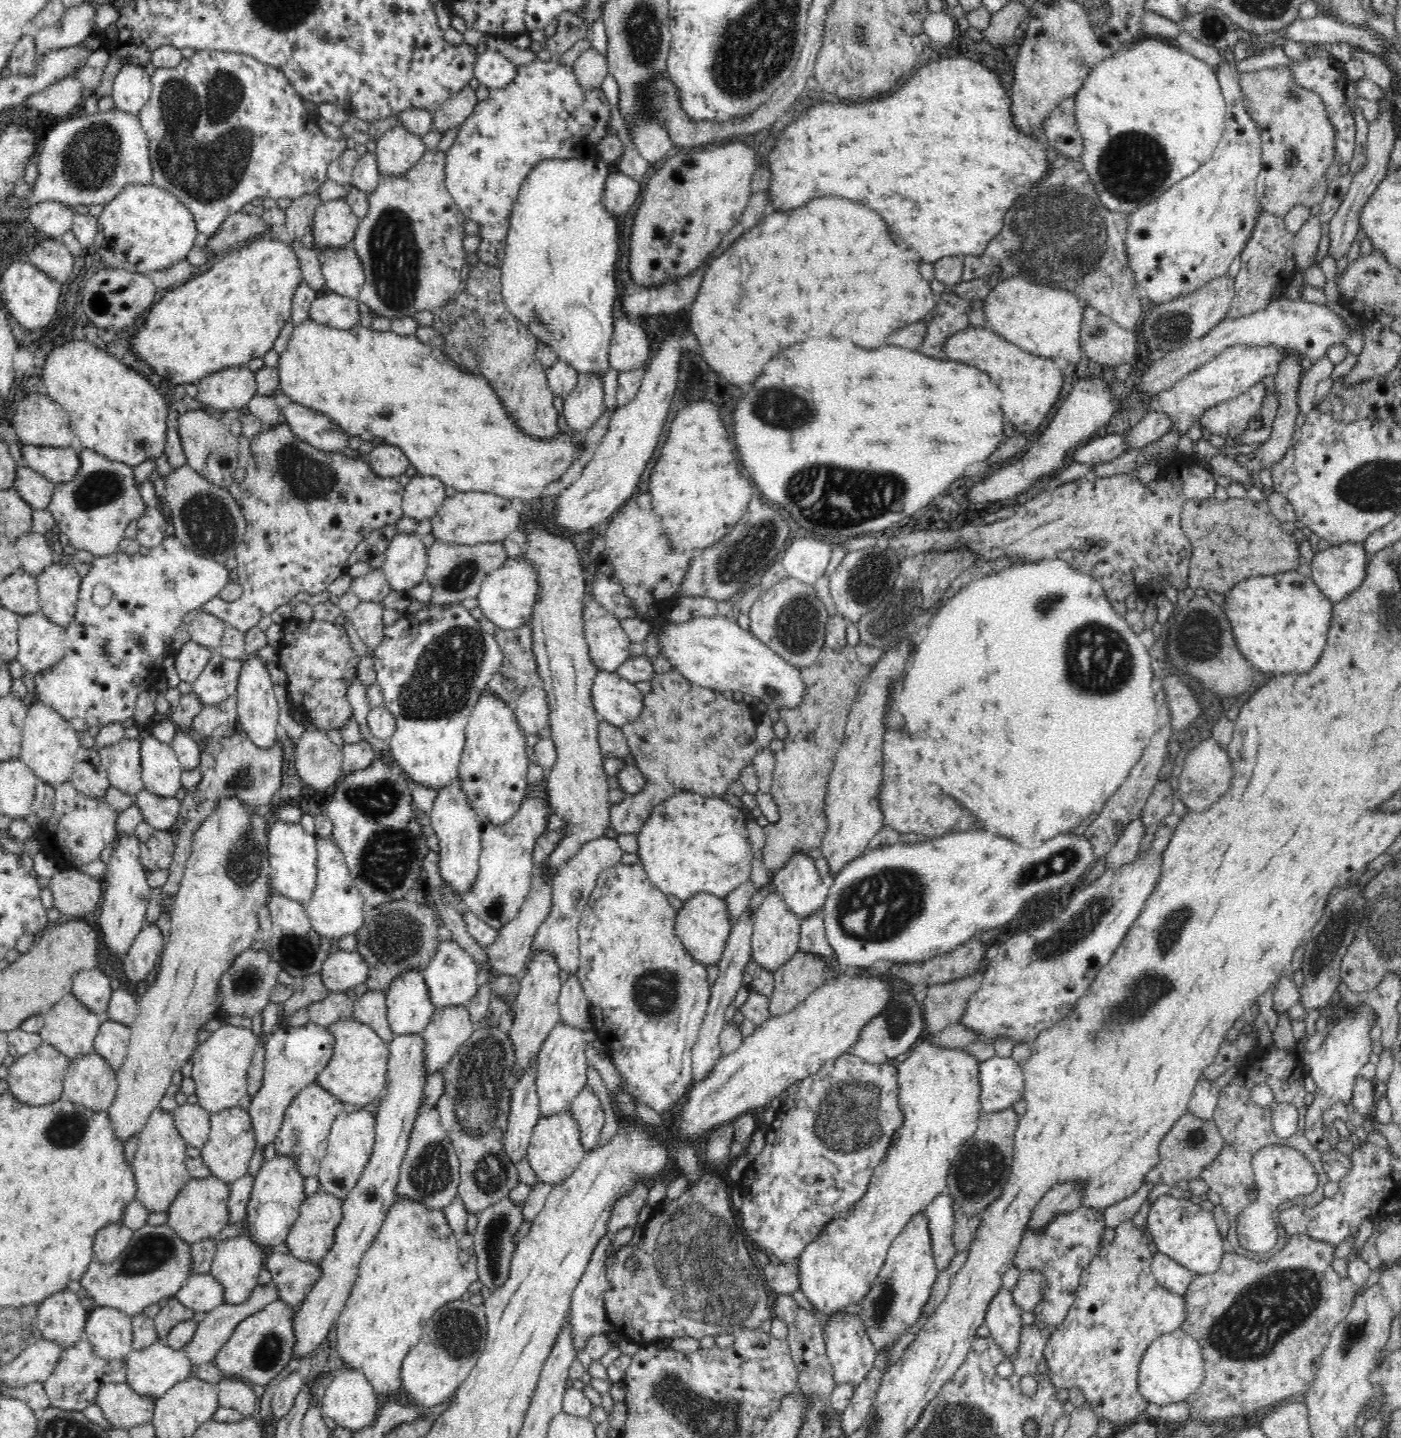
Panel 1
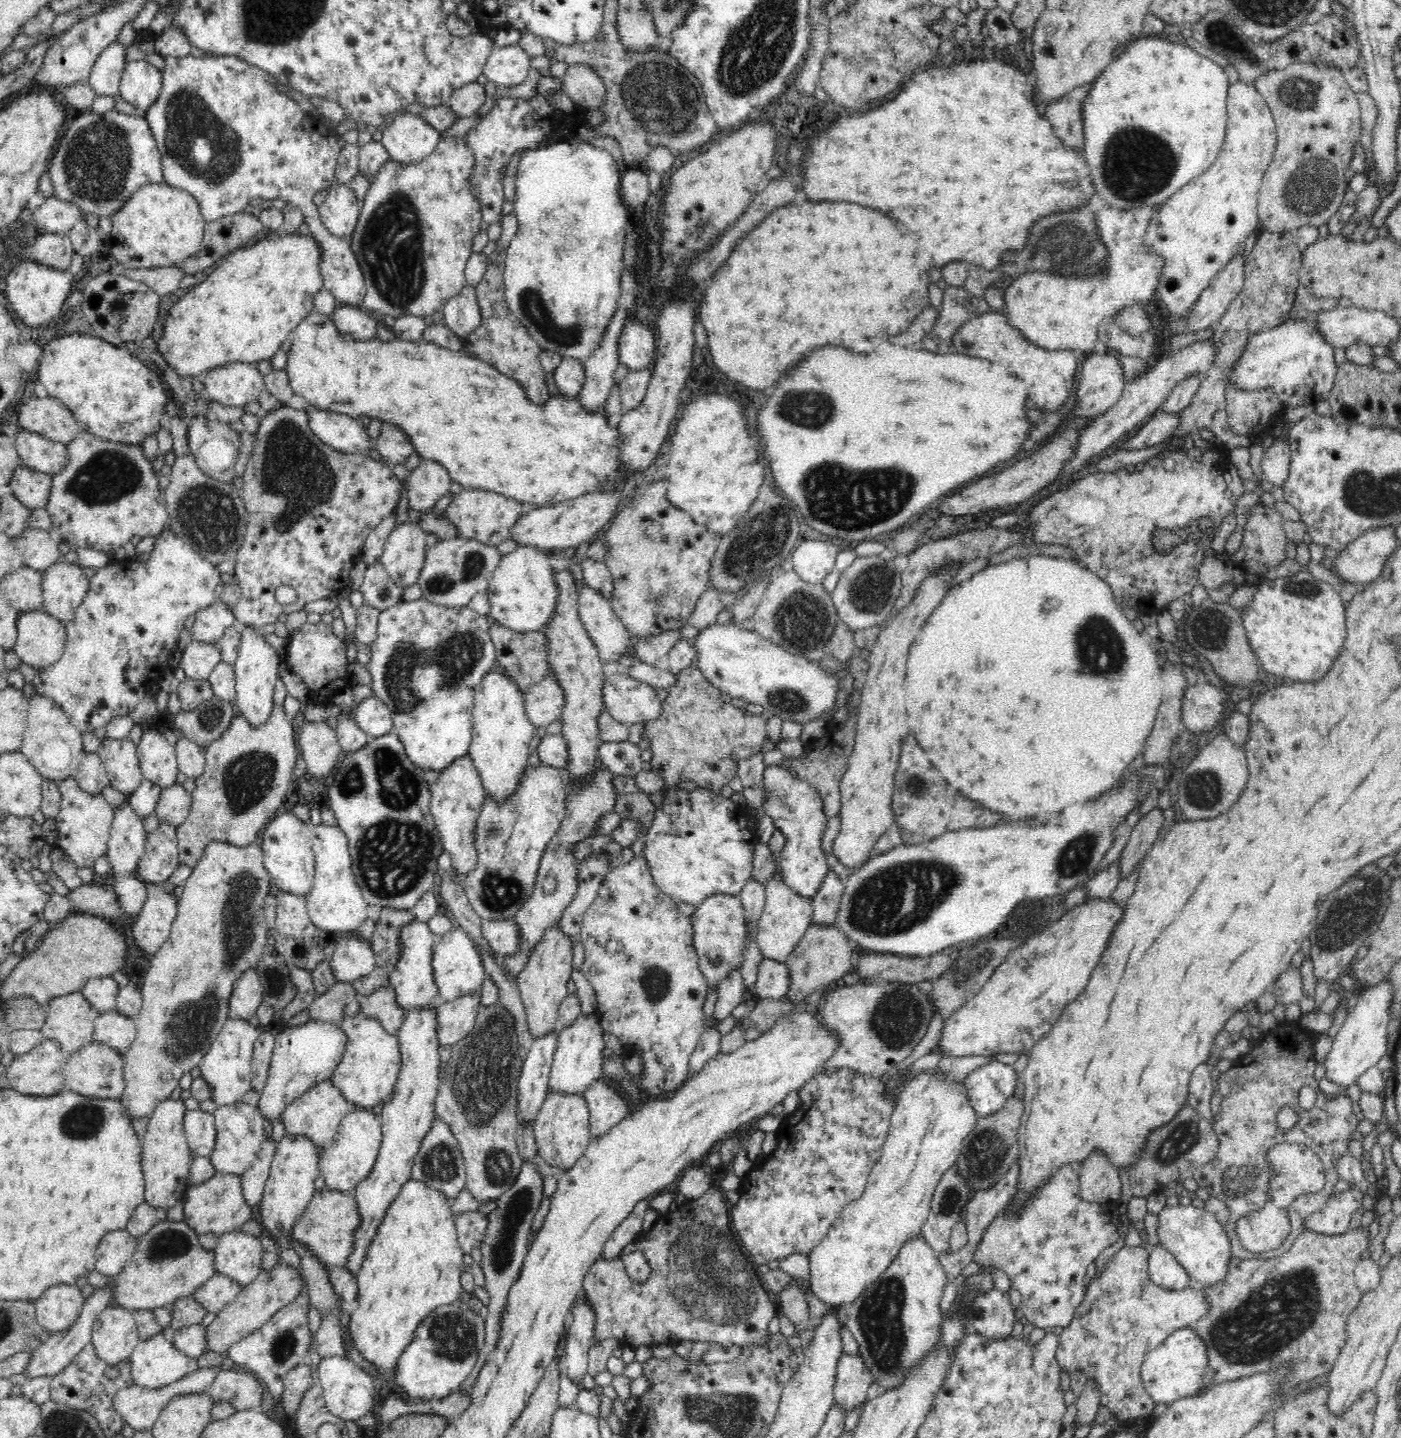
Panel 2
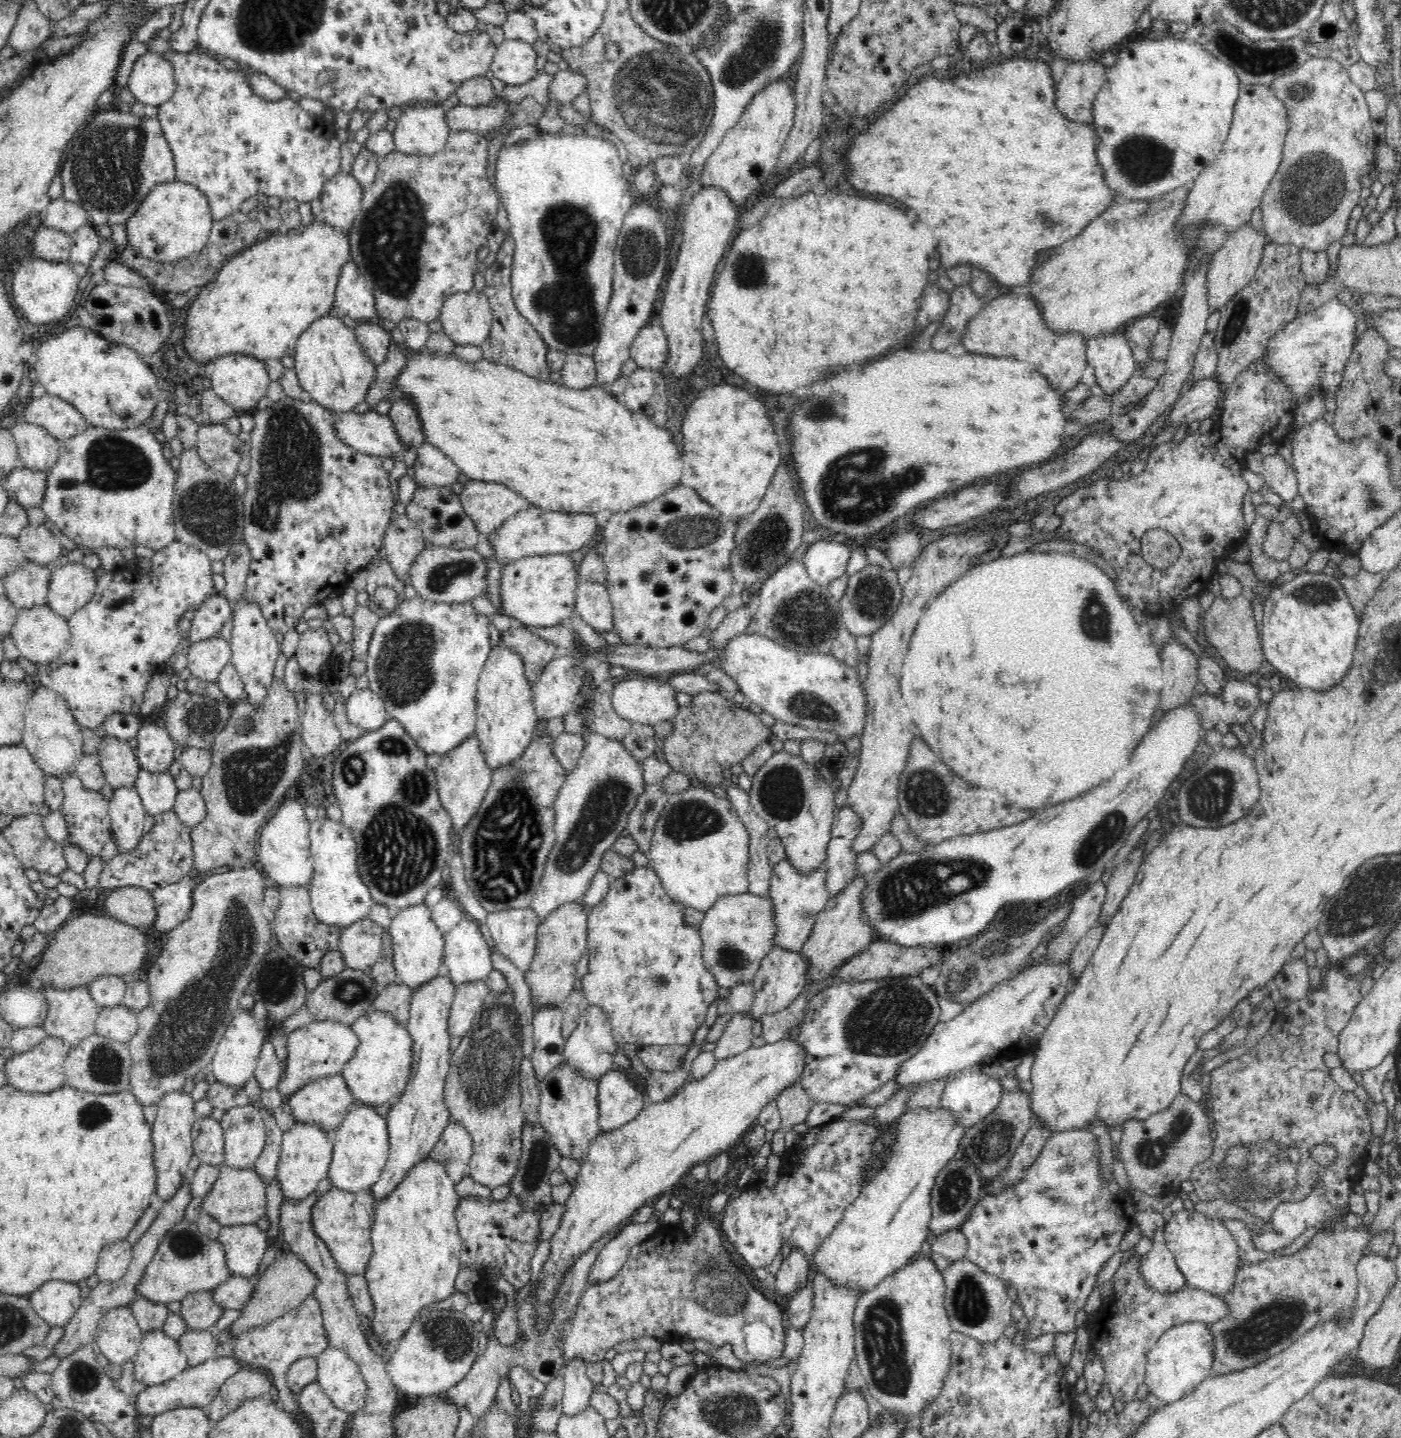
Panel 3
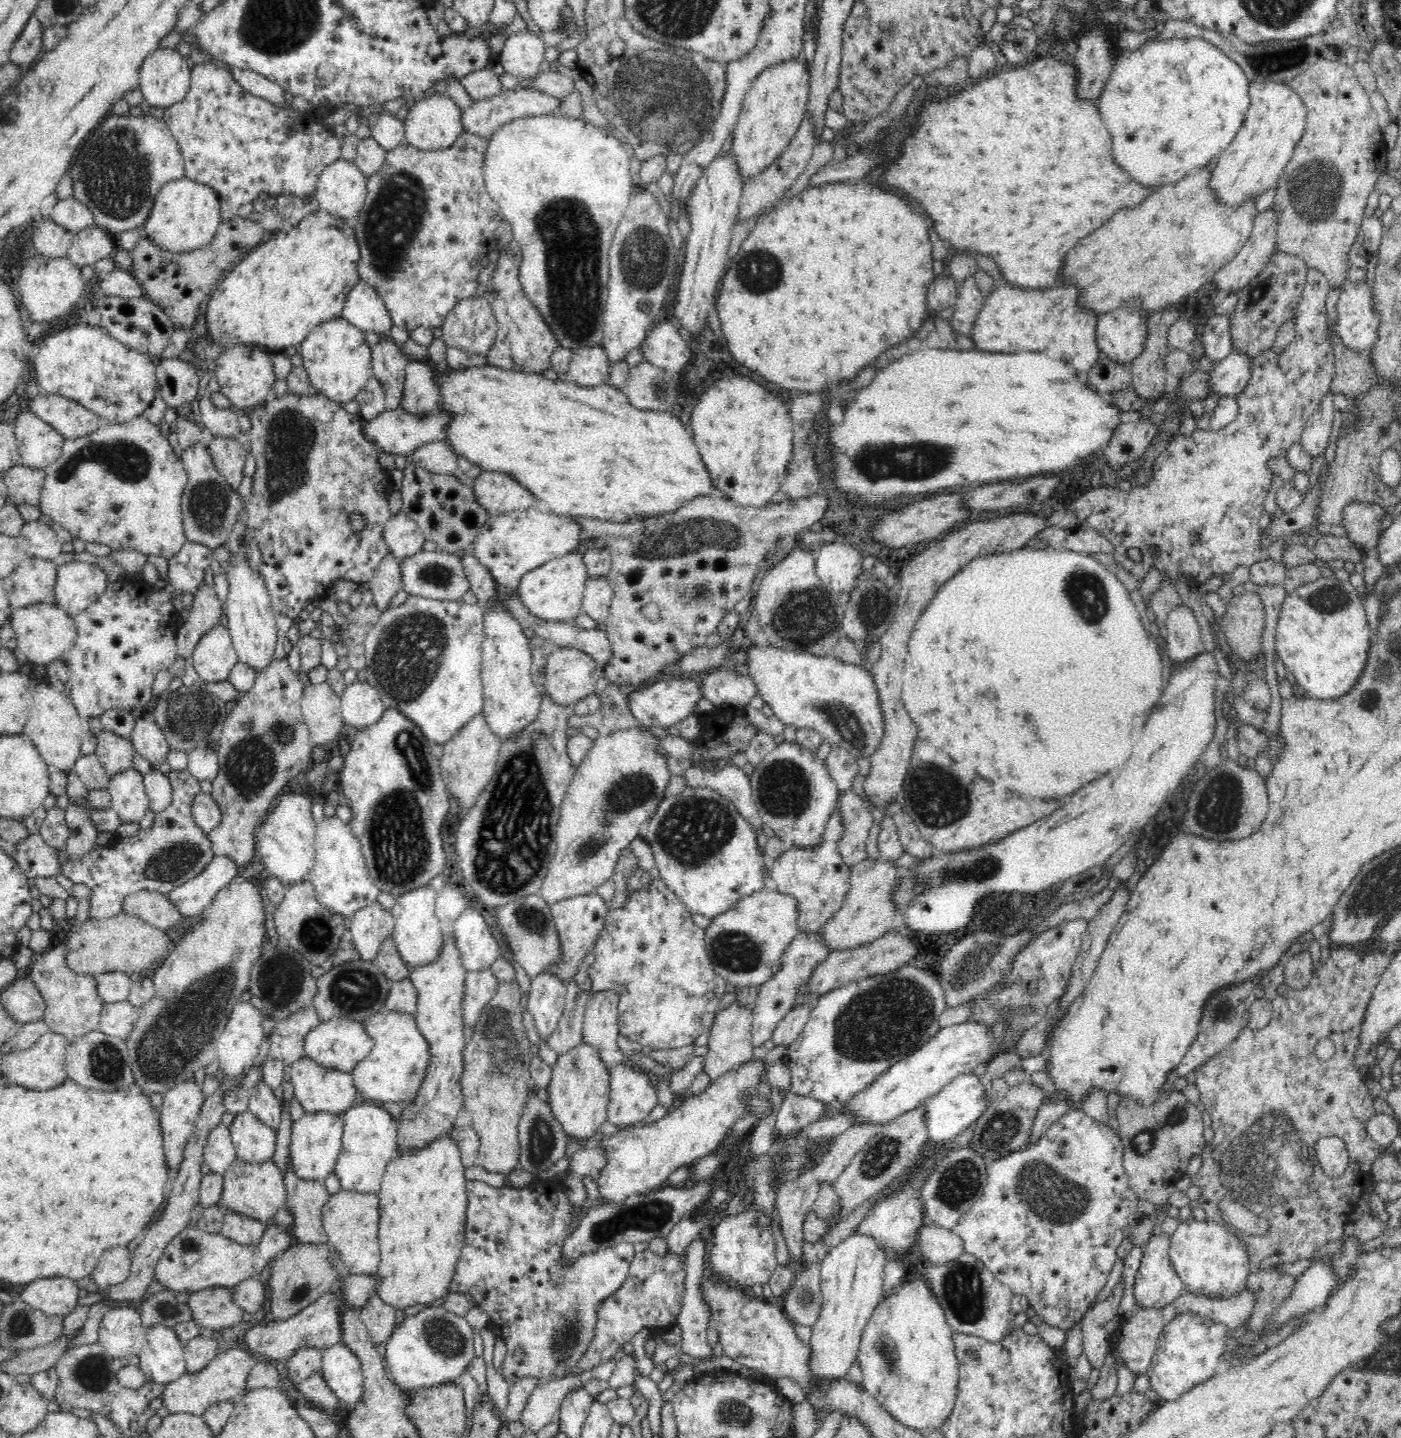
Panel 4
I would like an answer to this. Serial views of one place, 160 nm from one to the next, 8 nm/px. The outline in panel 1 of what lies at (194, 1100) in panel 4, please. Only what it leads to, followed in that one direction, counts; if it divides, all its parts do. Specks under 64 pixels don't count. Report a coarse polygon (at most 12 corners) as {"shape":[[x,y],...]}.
{"shape":[[155,1109],[131,1162],[136,1201],[166,1212],[192,1178],[172,1112]]}

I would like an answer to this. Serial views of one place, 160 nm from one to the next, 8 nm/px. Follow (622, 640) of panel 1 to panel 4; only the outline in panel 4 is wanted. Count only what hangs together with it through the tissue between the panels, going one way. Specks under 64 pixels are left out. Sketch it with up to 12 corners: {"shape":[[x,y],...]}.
{"shape":[[606,576],[585,582],[582,610],[602,623],[609,615],[612,587]]}

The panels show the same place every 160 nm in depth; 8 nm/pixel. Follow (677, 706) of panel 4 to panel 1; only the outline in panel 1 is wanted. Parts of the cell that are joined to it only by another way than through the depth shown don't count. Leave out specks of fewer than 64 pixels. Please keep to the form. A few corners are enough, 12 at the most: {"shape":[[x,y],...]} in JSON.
{"shape":[[599,671],[590,695],[600,721],[622,728],[642,715],[633,682]]}

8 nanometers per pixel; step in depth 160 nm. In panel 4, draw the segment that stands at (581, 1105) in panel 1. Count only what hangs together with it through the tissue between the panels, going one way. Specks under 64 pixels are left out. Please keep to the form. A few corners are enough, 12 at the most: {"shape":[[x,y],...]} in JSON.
{"shape":[[629,1063],[609,1073],[607,1120],[640,1123],[658,1104],[655,1081]]}

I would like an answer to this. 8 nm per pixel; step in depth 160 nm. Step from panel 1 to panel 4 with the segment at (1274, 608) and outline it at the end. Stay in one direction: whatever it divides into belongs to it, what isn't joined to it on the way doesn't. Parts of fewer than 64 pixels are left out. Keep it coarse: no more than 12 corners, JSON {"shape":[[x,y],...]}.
{"shape":[[1350,582],[1283,600],[1276,656],[1313,699],[1358,682],[1370,624]]}

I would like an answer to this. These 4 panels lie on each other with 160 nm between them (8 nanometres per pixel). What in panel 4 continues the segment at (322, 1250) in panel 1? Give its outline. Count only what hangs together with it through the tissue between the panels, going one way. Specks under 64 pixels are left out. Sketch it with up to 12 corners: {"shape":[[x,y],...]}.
{"shape":[[340,1190],[323,1228],[345,1273],[379,1270],[379,1197]]}

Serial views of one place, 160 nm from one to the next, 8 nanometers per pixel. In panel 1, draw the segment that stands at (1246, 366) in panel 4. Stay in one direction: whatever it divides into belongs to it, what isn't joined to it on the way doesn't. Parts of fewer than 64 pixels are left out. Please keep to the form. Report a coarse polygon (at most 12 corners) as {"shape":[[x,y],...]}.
{"shape":[[1101,432],[1078,446],[1069,458],[1102,464],[1125,450],[1122,435]]}

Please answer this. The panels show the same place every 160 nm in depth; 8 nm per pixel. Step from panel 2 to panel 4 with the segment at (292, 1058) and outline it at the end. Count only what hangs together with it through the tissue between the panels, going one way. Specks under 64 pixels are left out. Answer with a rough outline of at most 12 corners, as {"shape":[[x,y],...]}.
{"shape":[[335,1018],[304,1038],[304,1056],[351,1073],[374,1041],[364,1022]]}

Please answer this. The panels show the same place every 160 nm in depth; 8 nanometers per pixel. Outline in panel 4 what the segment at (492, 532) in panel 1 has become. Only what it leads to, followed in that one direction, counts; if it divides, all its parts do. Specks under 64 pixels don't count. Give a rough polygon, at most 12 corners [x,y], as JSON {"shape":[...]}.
{"shape":[[482,471],[474,495],[489,517],[537,498],[502,472]]}

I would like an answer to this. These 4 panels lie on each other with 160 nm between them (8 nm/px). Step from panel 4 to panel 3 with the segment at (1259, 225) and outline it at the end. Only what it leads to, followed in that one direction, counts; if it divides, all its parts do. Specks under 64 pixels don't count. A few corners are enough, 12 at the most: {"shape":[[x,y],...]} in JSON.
{"shape":[[1249,222],[1207,268],[1210,312],[1252,280],[1268,239]]}

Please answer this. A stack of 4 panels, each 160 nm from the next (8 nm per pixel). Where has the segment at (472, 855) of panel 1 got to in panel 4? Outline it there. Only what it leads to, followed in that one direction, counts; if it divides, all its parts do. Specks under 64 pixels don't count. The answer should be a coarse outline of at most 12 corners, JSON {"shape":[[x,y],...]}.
{"shape":[[476,714],[444,744],[449,794],[469,809],[494,777],[503,740]]}

